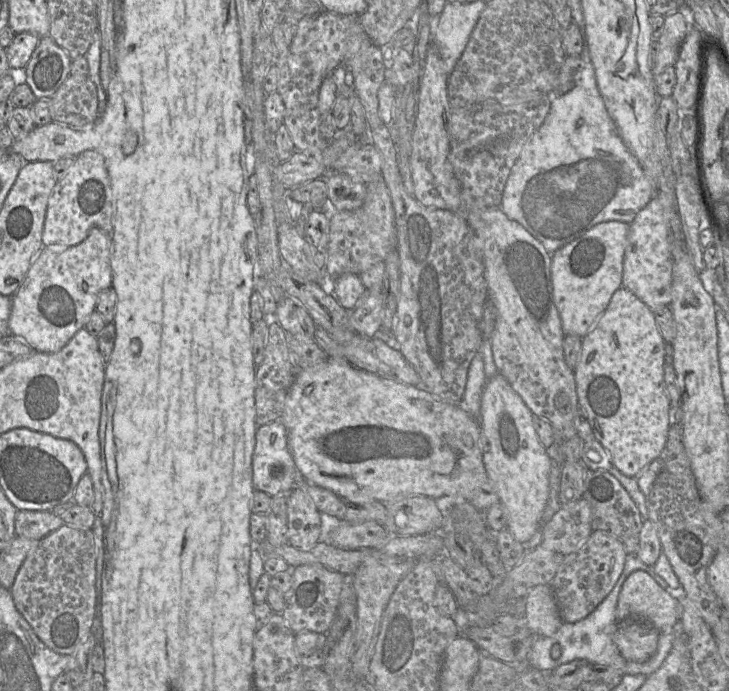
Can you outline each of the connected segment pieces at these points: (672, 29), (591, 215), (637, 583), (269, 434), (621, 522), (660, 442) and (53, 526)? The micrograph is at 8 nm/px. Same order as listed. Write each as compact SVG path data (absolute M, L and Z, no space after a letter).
M677 10L665 16L663 31L658 38L658 53L652 75L655 79L668 66L675 65L680 46L688 32L688 24Z
M586 44L579 56L583 67L578 83L570 91L552 99L545 120L510 170L500 204L503 213L521 224L550 254L581 237L598 223L620 221L630 224L656 193L651 180L624 144L607 112Z
M636 570L624 581L616 609L618 623L631 618L649 622L660 633L670 633L676 628L680 629L681 605L677 599L661 588L647 572Z
M280 421L258 426L255 433L255 446L252 454L252 485L272 498L288 494L298 487L302 476L298 471L288 446L287 430Z
M587 469L584 478L585 490L582 498L587 500L592 510L592 529L601 530L613 534L623 544L624 550L628 556L635 555L639 548L640 532L644 521L640 512L622 484L609 471Z
M623 286L618 288L613 293L607 308L599 317L595 326L584 337L582 337L581 356L573 370L576 393L578 397L578 406L585 413L585 416L591 426L594 439L597 440L609 454L612 465L628 477L635 477L653 460L659 458L667 442L670 400L664 383L665 344L666 342L664 341L656 324L653 311L634 293Z
M20 510L15 516L16 535L27 539L41 540L62 525L61 517L51 511Z

